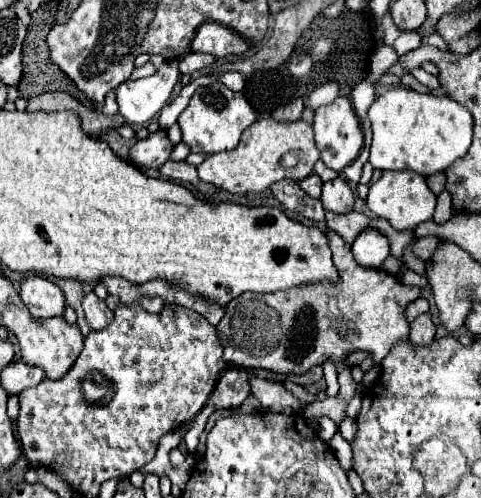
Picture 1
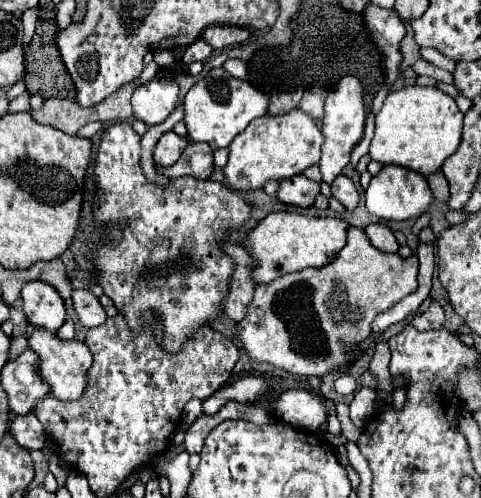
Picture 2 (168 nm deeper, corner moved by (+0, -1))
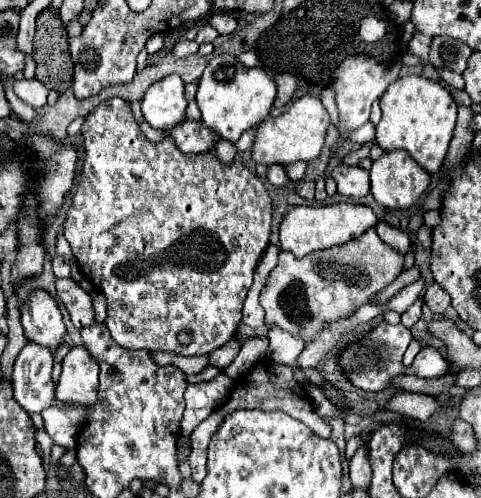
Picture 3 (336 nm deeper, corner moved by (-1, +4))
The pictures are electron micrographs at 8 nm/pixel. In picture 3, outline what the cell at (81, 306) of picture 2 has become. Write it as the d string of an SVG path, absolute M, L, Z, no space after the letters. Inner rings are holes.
M72 278L56 280L56 290L58 290L58 298L66 304L76 328L86 328L94 324L96 312L94 312L94 302L90 292L86 292Z

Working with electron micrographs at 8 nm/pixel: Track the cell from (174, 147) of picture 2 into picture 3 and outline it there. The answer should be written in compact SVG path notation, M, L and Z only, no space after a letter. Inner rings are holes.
M182 122L176 128L172 128L170 136L184 154L206 152L218 140L218 136L210 128L204 128L202 122Z

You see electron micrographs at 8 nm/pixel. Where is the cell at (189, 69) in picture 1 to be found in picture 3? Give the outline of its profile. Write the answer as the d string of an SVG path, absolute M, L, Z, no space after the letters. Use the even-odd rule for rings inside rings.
M204 24L204 26L200 26L194 42L198 42L198 44L208 44L208 42L212 42L216 36L218 36L218 32L216 32L212 26Z

